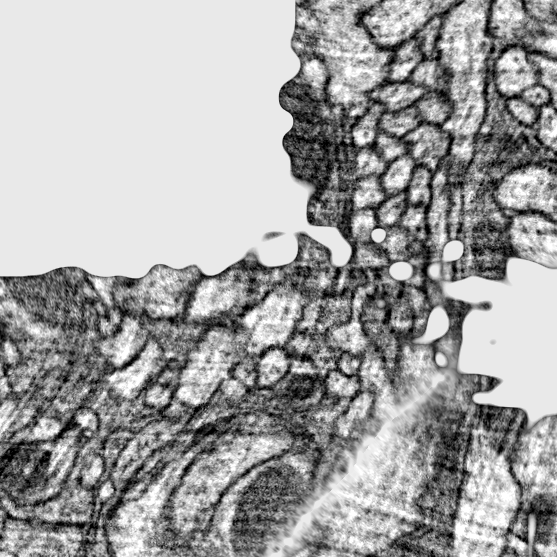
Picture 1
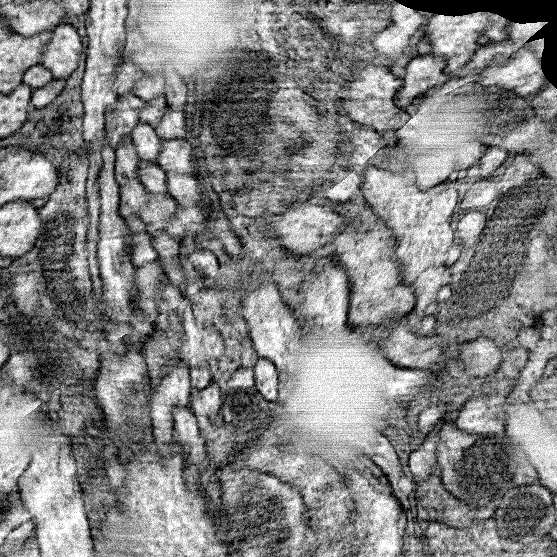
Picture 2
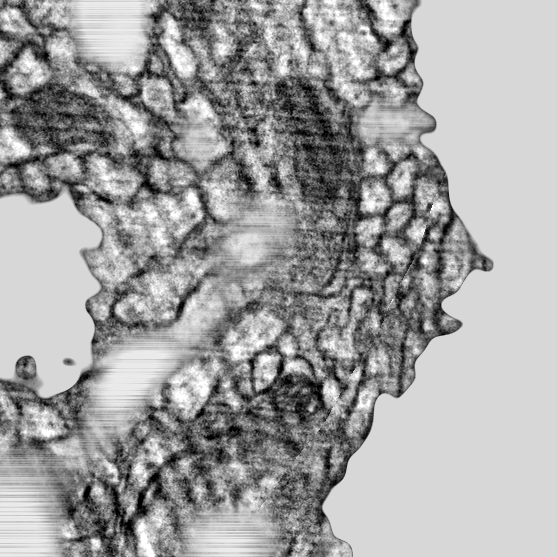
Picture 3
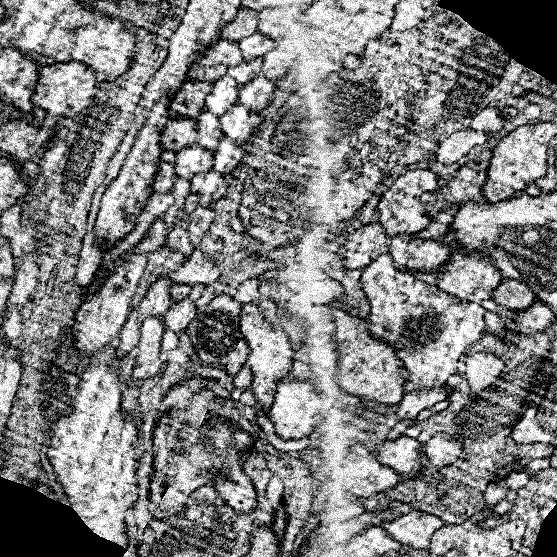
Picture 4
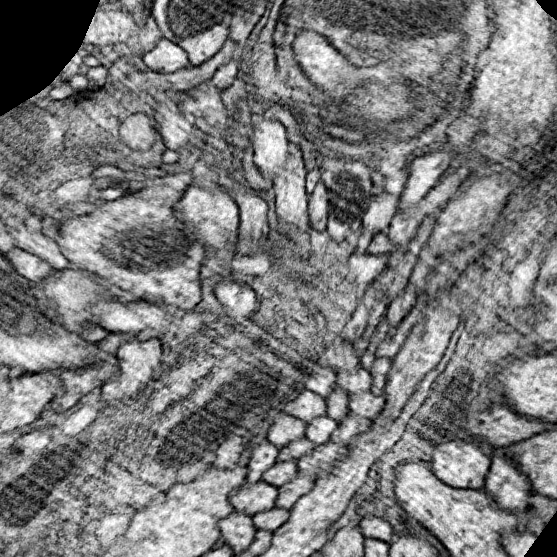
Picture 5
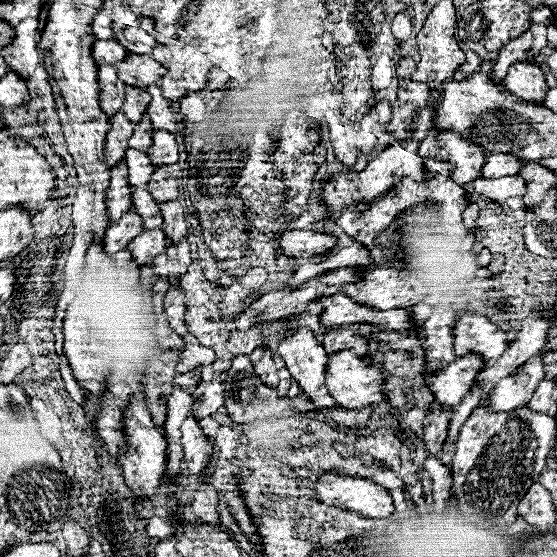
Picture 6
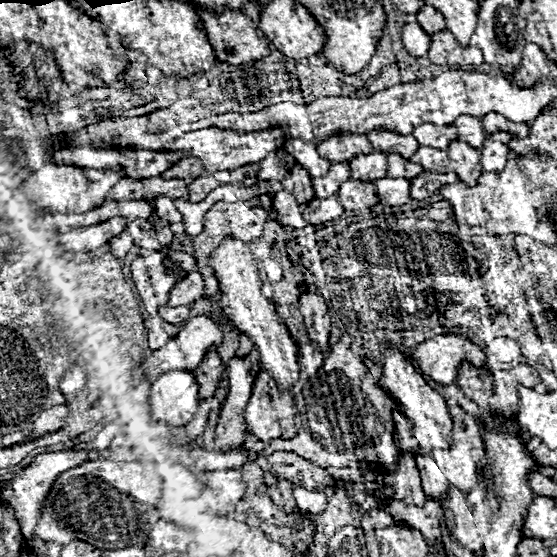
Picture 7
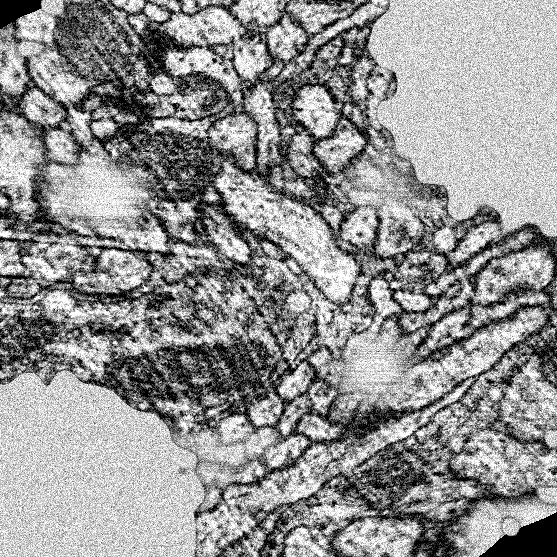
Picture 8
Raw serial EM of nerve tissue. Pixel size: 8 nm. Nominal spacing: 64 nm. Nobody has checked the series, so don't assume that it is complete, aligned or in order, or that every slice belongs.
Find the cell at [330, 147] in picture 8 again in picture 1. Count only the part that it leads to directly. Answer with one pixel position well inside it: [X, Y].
[268, 324]

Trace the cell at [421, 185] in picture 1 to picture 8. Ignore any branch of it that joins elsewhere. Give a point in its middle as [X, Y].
[281, 454]

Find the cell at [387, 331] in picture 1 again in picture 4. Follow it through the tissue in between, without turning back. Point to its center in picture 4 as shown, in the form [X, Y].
[164, 261]

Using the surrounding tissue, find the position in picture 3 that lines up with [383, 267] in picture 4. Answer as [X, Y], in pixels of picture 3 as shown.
[189, 204]

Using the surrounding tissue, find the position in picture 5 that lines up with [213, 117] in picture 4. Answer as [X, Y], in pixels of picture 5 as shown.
[332, 417]

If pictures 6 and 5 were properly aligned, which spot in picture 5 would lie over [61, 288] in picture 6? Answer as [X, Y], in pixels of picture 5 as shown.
[432, 386]

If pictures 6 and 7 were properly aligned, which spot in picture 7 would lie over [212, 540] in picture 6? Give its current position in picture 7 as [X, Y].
[1, 245]

